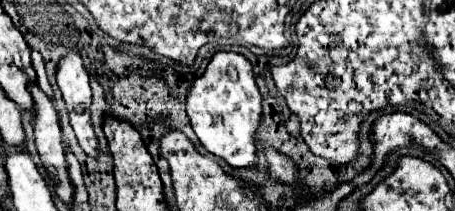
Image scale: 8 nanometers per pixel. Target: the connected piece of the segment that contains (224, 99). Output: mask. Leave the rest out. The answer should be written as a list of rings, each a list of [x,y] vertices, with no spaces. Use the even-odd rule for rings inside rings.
[[[215,53],[207,71],[191,83],[185,105],[191,127],[209,153],[225,159],[231,167],[257,165],[255,131],[261,117],[261,93],[255,85],[253,67],[241,53]]]

